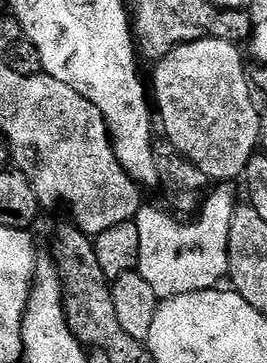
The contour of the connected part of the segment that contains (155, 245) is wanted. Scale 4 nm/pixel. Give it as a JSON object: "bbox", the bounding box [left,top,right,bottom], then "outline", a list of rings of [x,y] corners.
{"bbox":[134,184,238,299],"outline":[[[228,184],[217,185],[199,207],[195,215],[196,222],[188,222],[185,226],[178,219],[148,205],[136,214],[134,221],[140,241],[138,273],[142,280],[146,280],[146,284],[150,284],[150,288],[154,288],[157,299],[182,296],[186,292],[215,290],[223,283],[220,281],[225,281],[228,273],[230,220],[234,220],[238,205],[236,194],[231,188]]]}

